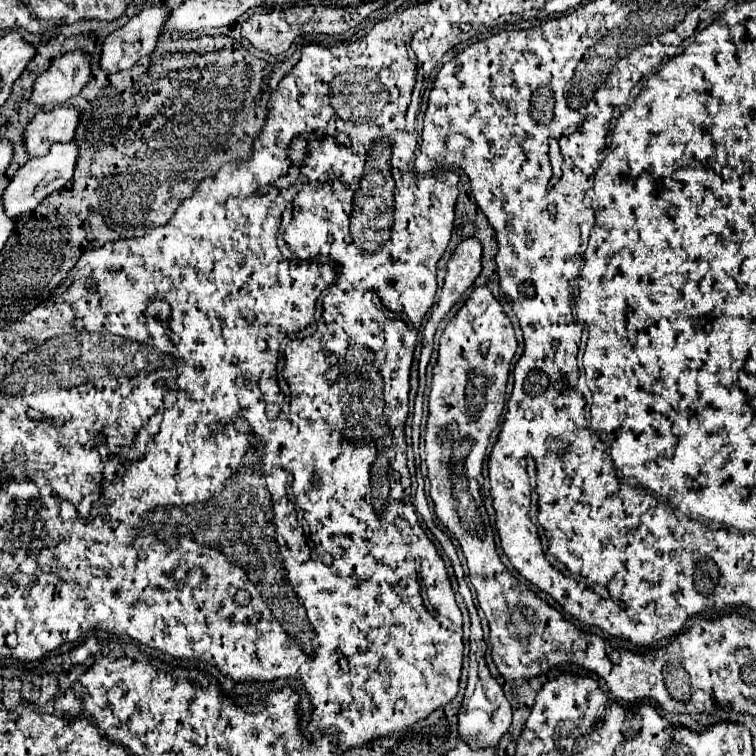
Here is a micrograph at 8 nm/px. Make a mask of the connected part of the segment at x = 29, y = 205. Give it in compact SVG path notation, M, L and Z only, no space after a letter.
M70 142L70 144L52 144L50 152L46 156L40 156L40 158L30 158L12 178L12 182L8 184L4 196L2 196L2 204L6 208L6 214L8 216L20 216L24 212L30 212L34 210L48 194L64 188L72 176L74 176L74 166L76 166L76 158L80 154L80 148L76 146L76 142Z

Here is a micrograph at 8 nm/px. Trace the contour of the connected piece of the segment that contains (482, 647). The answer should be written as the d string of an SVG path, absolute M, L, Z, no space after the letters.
M434 528L434 536L438 538L438 542L442 544L444 552L448 554L448 558L452 560L452 567L456 572L456 578L458 578L458 586L460 586L460 594L464 598L464 604L470 612L470 620L472 620L472 634L470 634L470 654L468 654L468 660L470 660L470 670L468 670L468 688L466 688L466 696L462 700L462 708L460 708L460 714L458 714L458 732L460 732L460 738L464 738L472 748L486 748L486 746L496 746L498 740L508 732L510 728L510 722L512 722L512 708L510 708L510 702L506 700L504 692L502 692L502 686L498 684L498 680L490 674L488 666L486 666L486 644L484 644L484 636L482 636L481 619L478 618L477 608L474 605L472 593L470 588L466 586L464 582L464 571L460 566L460 560L458 560L458 554L456 554L456 548L452 544L452 538Z

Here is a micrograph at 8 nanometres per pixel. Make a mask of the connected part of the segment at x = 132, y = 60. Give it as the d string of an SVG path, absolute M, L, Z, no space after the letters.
M152 6L152 8L144 8L140 14L136 14L134 18L128 20L128 24L116 32L112 32L104 44L102 44L102 68L106 72L120 72L120 70L128 70L132 68L142 56L148 56L154 52L158 38L164 30L164 22L168 20L170 8L168 6Z

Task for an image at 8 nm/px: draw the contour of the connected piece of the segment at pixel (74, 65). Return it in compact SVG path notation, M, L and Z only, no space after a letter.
M84 50L66 52L62 58L54 60L42 76L36 78L30 102L42 108L64 104L88 84L88 78L90 54Z

